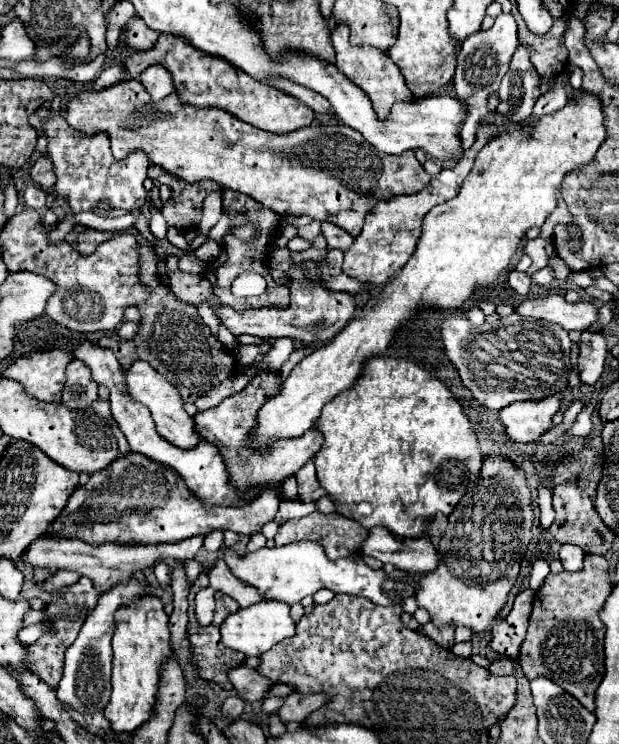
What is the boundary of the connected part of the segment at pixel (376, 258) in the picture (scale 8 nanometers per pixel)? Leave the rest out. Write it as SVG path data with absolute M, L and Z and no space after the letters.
M471 154L461 160L455 168L445 168L441 170L439 176L433 176L429 186L423 188L417 194L409 196L393 196L393 200L381 200L365 218L361 234L355 238L355 244L345 252L345 262L343 262L343 272L351 278L371 282L371 284L385 284L391 280L411 258L413 248L416 248L417 238L421 236L421 226L425 212L429 212L433 206L447 202L457 196L465 176L473 168Z

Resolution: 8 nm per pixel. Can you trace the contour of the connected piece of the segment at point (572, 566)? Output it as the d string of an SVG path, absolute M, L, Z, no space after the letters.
M563 544L561 546L561 552L559 552L559 560L563 562L563 568L567 572L577 572L583 568L583 558L585 558L585 552L577 546L571 546L571 544Z

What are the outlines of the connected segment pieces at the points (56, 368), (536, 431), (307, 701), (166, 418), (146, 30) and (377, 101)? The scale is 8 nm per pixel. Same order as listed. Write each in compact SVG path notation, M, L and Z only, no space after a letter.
M47 350L17 358L5 372L5 378L17 380L25 386L25 392L43 402L61 402L61 390L65 384L65 368L73 360L67 350Z
M561 396L529 402L513 402L499 410L499 420L503 422L511 440L533 442L545 430L551 428L551 418L559 410L559 406Z
M297 692L285 696L283 706L277 710L277 716L281 718L283 724L289 722L303 722L313 710L317 710L319 706L323 706L323 702L327 700L327 696L321 694L313 694L313 696L301 696Z
M135 360L129 368L123 370L123 376L125 376L125 386L127 386L129 396L135 402L149 408L155 428L165 440L169 440L173 446L179 446L179 448L195 448L201 442L201 438L195 434L193 418L183 410L183 400L181 400L177 388L173 388L173 384L169 384L161 374L157 374L143 360Z
M133 16L123 28L121 28L121 38L123 38L123 46L125 52L145 52L149 48L155 46L159 32L151 30L149 26L145 26L145 22L139 16Z
M339 24L331 30L331 42L337 52L337 62L335 62L337 70L343 72L355 86L359 86L369 96L379 120L387 120L393 104L413 102L413 94L405 86L405 80L403 80L399 68L389 60L387 52L381 52L381 50L369 48L369 46L351 46L349 44L349 28L345 24Z

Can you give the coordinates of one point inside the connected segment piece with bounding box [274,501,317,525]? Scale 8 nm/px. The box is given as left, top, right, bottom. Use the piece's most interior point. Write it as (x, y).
(287, 510)

